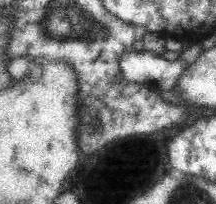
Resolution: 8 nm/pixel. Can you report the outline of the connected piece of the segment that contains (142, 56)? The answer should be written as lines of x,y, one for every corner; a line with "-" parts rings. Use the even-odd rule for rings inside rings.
199,48
182,52
183,56
173,61
164,59
157,51
131,50
119,59
123,77
129,82
141,83
151,90
174,90
182,72
197,59
-
187,56
187,60
185,60

